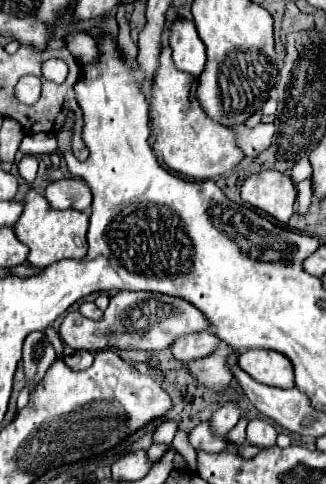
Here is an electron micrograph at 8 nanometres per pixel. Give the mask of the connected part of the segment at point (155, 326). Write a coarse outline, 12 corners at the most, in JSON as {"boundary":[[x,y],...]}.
{"boundary":[[118,292],[100,320],[68,312],[72,350],[170,348],[208,330],[186,300]]}

